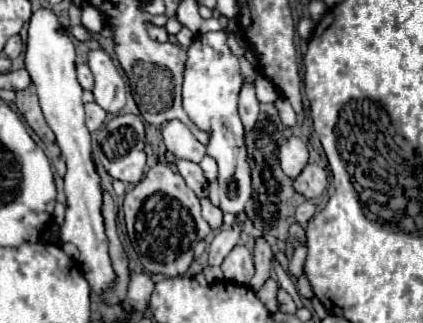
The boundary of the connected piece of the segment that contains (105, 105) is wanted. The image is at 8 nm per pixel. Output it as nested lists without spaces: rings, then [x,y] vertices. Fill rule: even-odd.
[[[91,50],[89,68],[95,76],[93,94],[97,94],[97,104],[105,112],[119,114],[125,106],[125,80],[121,78],[115,62],[105,50]]]

